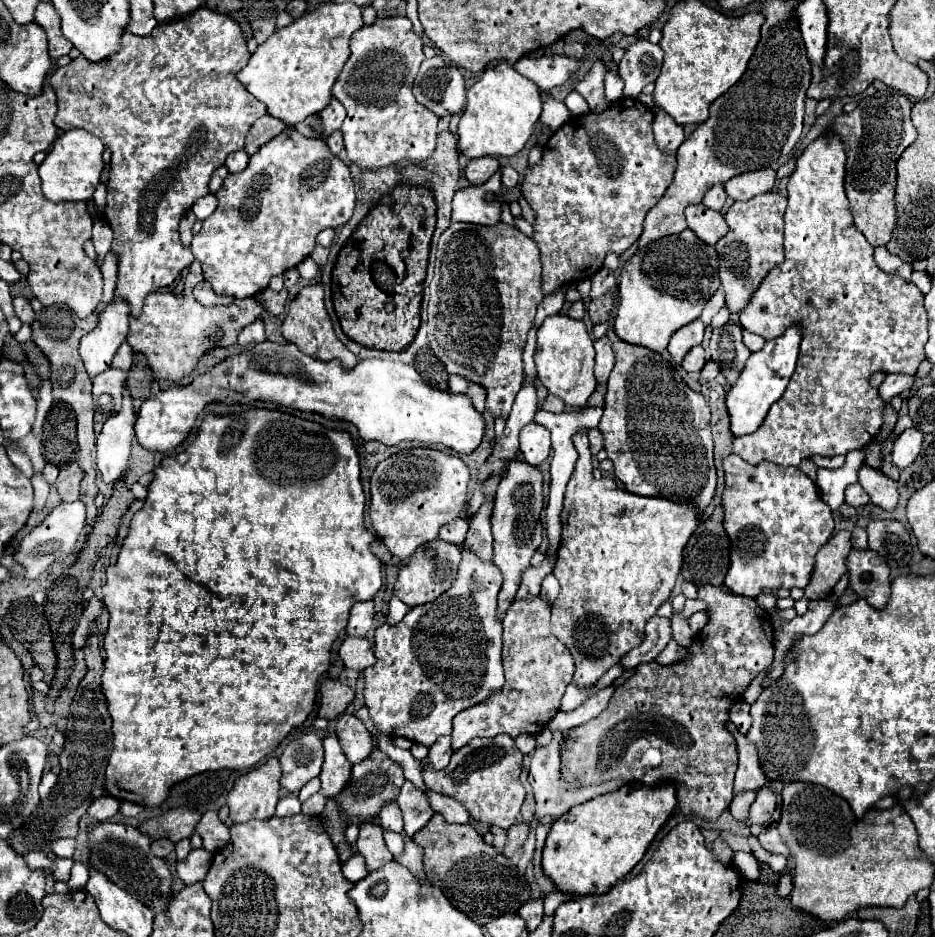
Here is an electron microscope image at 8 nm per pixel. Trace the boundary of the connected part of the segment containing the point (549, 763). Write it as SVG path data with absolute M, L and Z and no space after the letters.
M552 731L553 739L550 745L542 747L538 745L534 751L532 751L532 763L530 763L530 775L528 775L528 781L534 789L534 797L536 797L536 815L534 815L534 821L532 825L536 827L538 823L546 821L546 819L558 819L560 815L564 815L570 807L574 805L580 805L584 801L590 801L598 795L604 795L604 793L610 793L614 789L618 789L622 785L622 781L610 781L610 783L604 783L604 785L596 785L596 787L590 787L588 791L568 791L566 785L560 781L560 746L562 744L562 732L561 731Z

